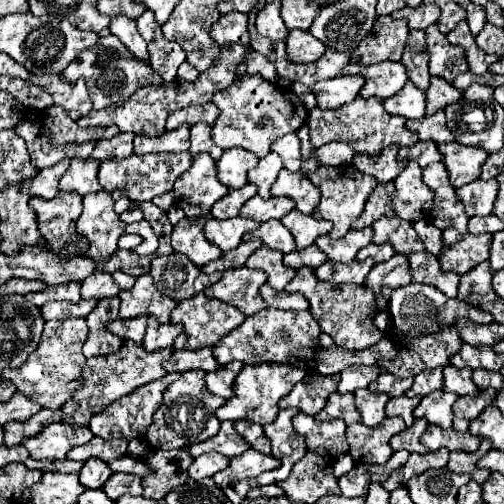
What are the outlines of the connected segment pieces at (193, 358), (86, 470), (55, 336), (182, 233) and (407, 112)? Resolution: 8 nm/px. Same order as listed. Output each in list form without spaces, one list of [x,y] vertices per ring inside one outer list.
[[[211,348],[207,350],[175,350],[171,358],[163,364],[167,372],[187,372],[187,370],[205,370],[215,372],[217,362],[213,358]]]
[[[91,458],[83,464],[79,472],[79,482],[85,488],[103,488],[103,484],[109,480],[111,474],[113,472],[105,462],[99,462],[99,458]]]
[[[65,318],[45,322],[45,330],[35,354],[31,354],[31,358],[27,358],[27,362],[19,370],[3,370],[1,374],[3,382],[15,384],[19,394],[41,404],[41,408],[59,410],[67,402],[69,394],[79,386],[81,368],[85,366],[85,356],[81,348],[87,334],[89,330],[85,318]]]
[[[183,218],[173,226],[171,234],[173,250],[185,254],[197,268],[203,268],[207,262],[223,254],[217,246],[211,246],[211,242],[203,238],[203,222],[207,222],[207,218]]]
[[[407,82],[395,96],[387,98],[383,106],[393,116],[419,120],[425,116],[425,92],[419,92],[411,82]]]

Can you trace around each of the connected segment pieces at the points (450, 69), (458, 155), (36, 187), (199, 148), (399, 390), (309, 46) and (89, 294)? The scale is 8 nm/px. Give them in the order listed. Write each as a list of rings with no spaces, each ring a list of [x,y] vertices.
[[[429,26],[427,34],[427,52],[429,52],[429,74],[439,76],[447,82],[453,82],[457,74],[467,72],[467,58],[461,46],[451,46],[445,34],[439,34],[437,26]]]
[[[459,142],[439,144],[439,152],[443,154],[443,164],[447,168],[451,186],[461,188],[479,178],[479,170],[489,156],[483,148],[463,146]]]
[[[63,160],[51,168],[45,168],[45,170],[39,170],[39,174],[35,178],[31,178],[31,182],[25,182],[21,186],[21,190],[27,194],[27,196],[39,196],[39,198],[45,198],[45,200],[51,200],[57,196],[57,184],[61,180],[61,176],[65,174],[65,170],[69,168],[69,160]]]
[[[195,124],[191,126],[191,154],[199,154],[199,152],[207,152],[211,154],[213,160],[219,160],[223,150],[219,146],[215,146],[215,142],[211,140],[211,126],[209,124]]]
[[[381,372],[379,378],[371,382],[369,390],[375,394],[387,394],[389,398],[395,398],[395,396],[403,396],[411,386],[413,386],[413,378],[401,380],[401,378],[393,378],[393,374],[389,372]]]
[[[289,30],[285,50],[289,62],[293,64],[311,64],[325,54],[323,42],[319,42],[311,32],[305,30]]]
[[[93,274],[91,278],[87,278],[87,282],[81,284],[81,298],[89,300],[89,298],[109,298],[109,296],[117,296],[119,294],[119,286],[113,282],[113,278],[109,274]]]

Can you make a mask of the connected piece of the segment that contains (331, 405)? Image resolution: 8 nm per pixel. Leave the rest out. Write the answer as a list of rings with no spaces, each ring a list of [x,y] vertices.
[[[331,394],[327,398],[327,404],[319,410],[319,414],[315,416],[319,422],[331,422],[331,420],[343,420],[345,424],[353,424],[359,422],[359,412],[355,410],[355,402],[353,402],[353,394]]]

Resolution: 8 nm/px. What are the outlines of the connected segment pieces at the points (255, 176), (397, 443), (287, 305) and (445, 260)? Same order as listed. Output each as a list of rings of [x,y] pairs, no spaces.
[[[269,152],[265,158],[259,160],[259,164],[249,170],[247,178],[251,184],[255,184],[259,188],[259,196],[261,198],[269,198],[271,196],[271,184],[275,182],[279,170],[281,170],[281,158],[273,152]]]
[[[415,420],[415,424],[407,430],[403,430],[401,434],[397,434],[395,438],[391,438],[391,448],[393,450],[407,450],[407,452],[417,452],[417,454],[427,454],[429,450],[421,444],[421,434],[425,432],[429,424],[423,420]]]
[[[261,286],[259,294],[263,296],[265,304],[269,308],[279,308],[279,310],[309,310],[309,302],[301,294],[287,294],[287,292],[277,292],[271,290],[271,286]]]
[[[455,230],[443,232],[443,248],[439,254],[441,268],[445,272],[467,274],[477,264],[487,260],[491,234],[455,234]]]

